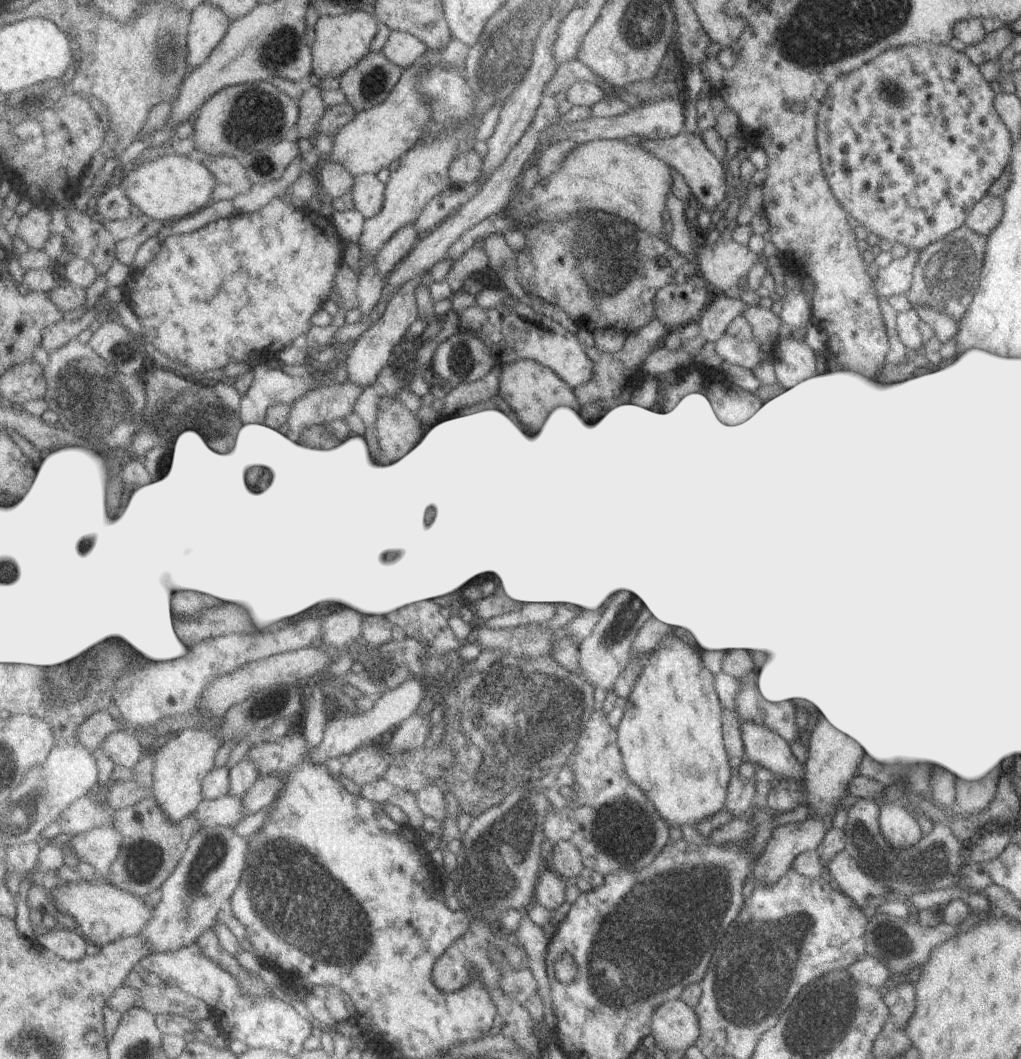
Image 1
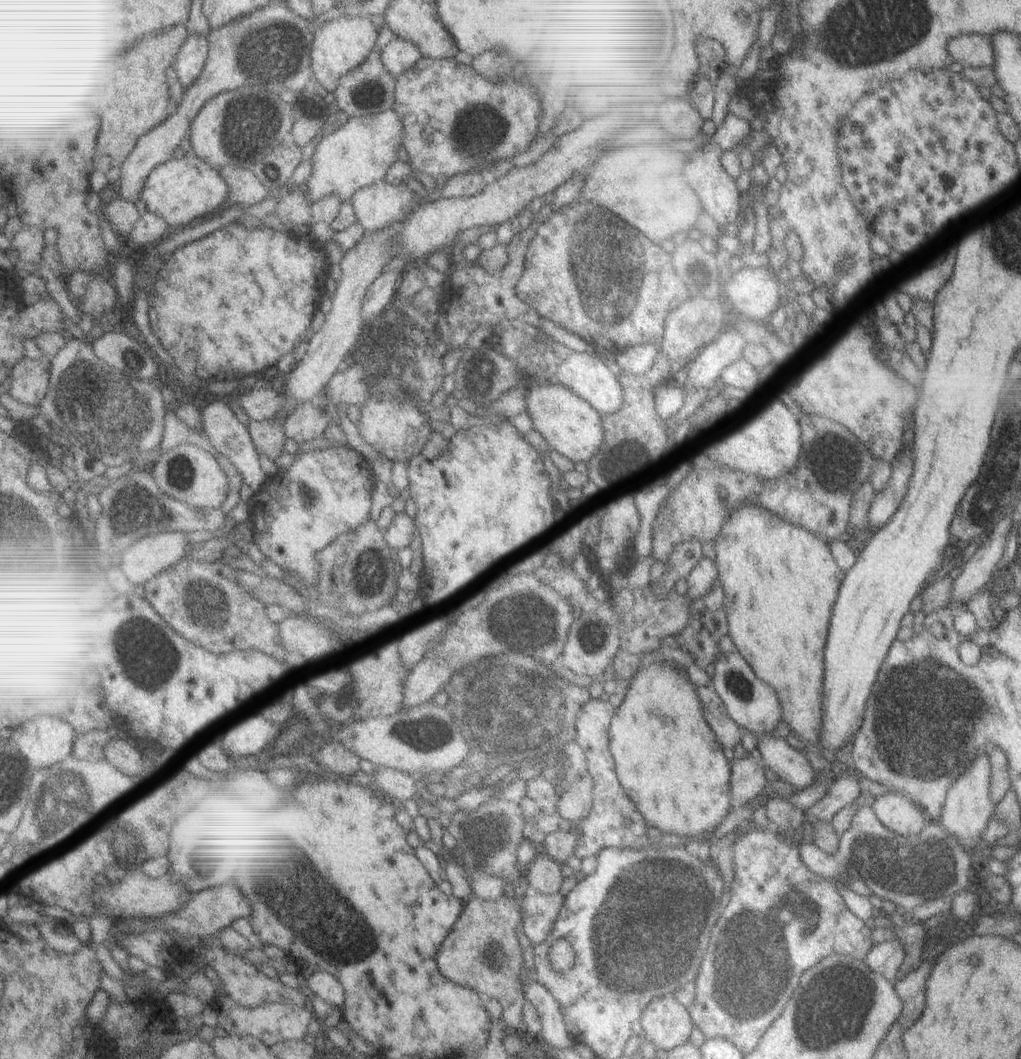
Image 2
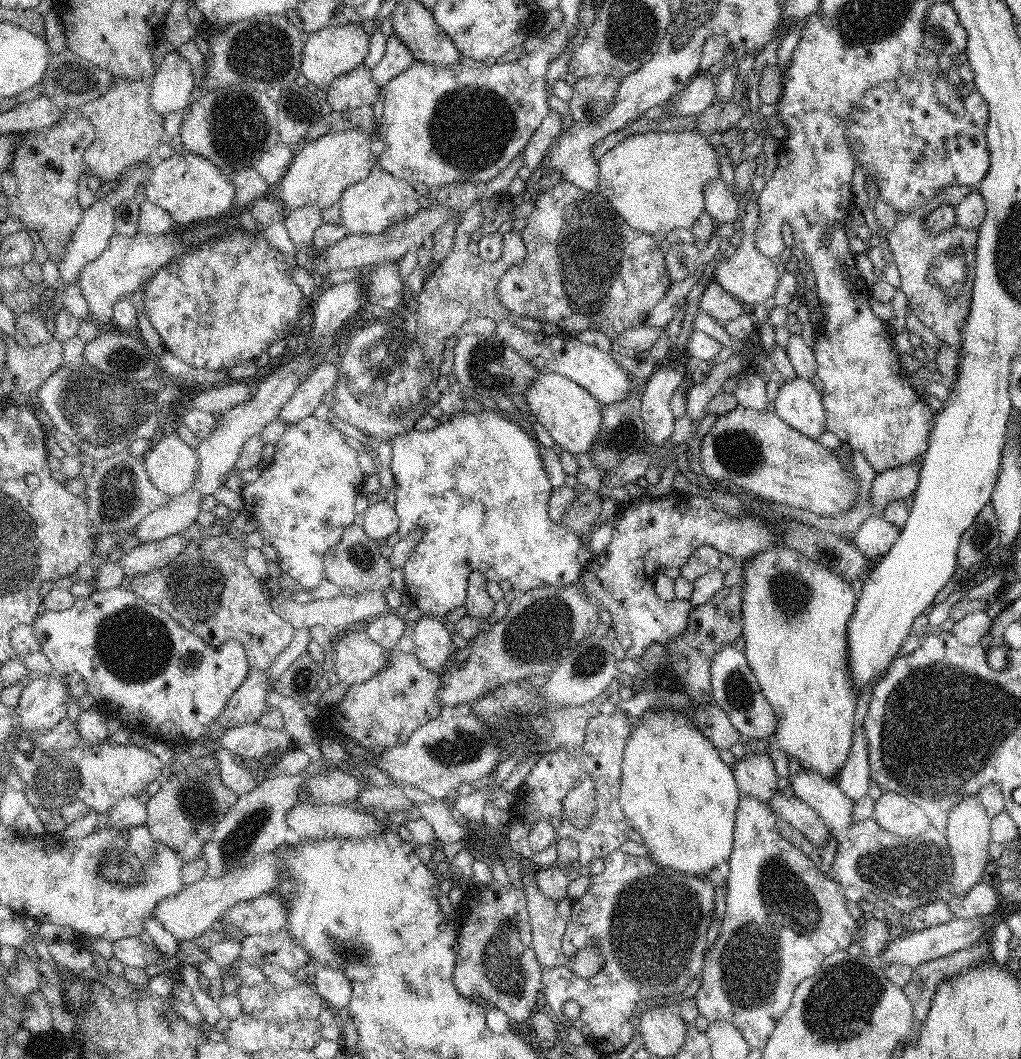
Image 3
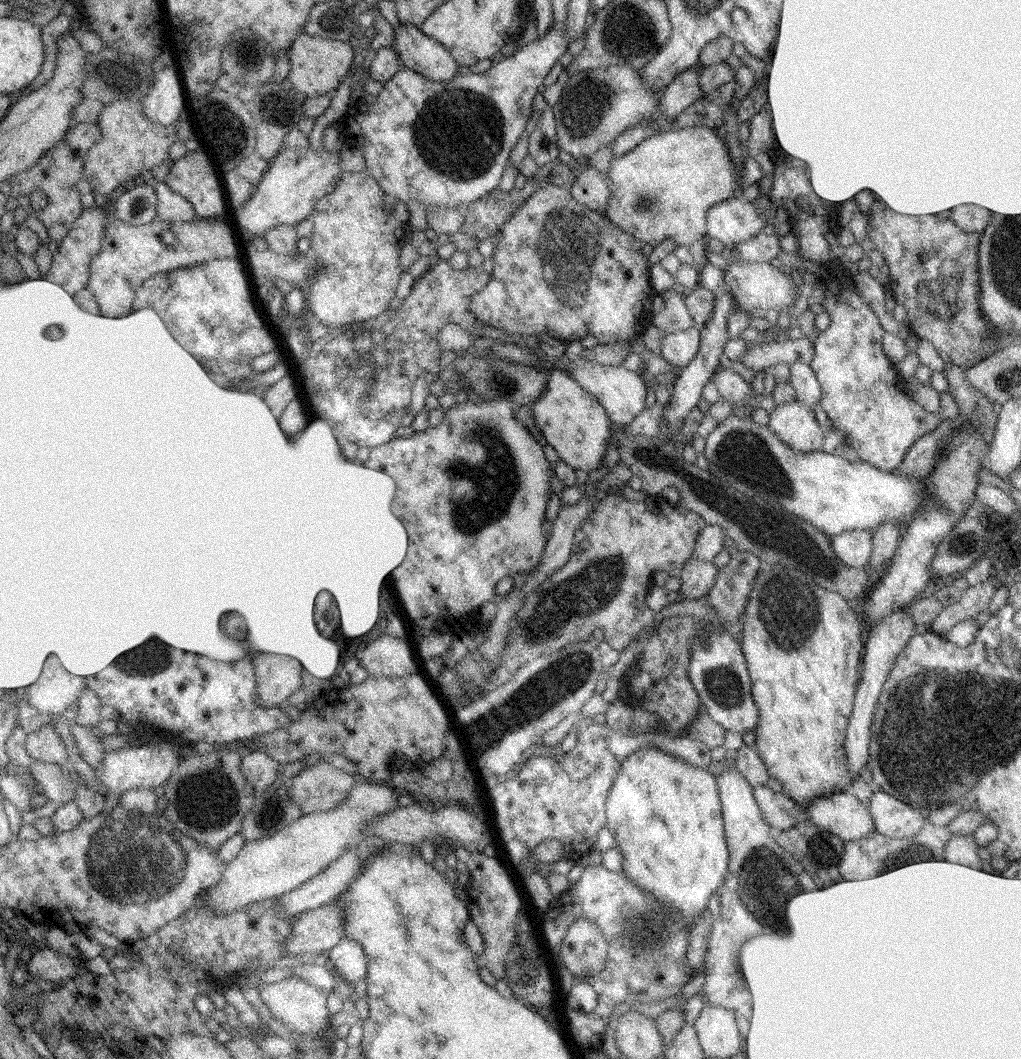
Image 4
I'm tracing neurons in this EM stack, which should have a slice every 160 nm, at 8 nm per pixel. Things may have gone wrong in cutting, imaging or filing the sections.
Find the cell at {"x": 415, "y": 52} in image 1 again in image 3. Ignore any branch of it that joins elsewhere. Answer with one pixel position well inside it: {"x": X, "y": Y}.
{"x": 398, "y": 58}

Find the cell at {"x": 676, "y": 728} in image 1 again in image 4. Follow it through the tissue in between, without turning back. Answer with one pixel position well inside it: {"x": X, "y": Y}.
{"x": 668, "y": 819}

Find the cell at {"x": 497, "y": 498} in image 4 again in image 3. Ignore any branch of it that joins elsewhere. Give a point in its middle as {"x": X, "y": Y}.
{"x": 476, "y": 485}

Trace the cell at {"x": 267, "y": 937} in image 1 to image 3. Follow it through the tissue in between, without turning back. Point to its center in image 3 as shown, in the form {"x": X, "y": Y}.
{"x": 370, "y": 907}

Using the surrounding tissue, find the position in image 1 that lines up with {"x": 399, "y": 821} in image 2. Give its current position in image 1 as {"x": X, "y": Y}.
{"x": 410, "y": 837}

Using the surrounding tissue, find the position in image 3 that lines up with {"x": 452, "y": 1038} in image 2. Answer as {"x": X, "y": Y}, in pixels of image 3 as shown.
{"x": 458, "y": 1047}

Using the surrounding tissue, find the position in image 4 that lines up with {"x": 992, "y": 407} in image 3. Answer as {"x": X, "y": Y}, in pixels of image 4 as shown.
{"x": 988, "y": 409}

